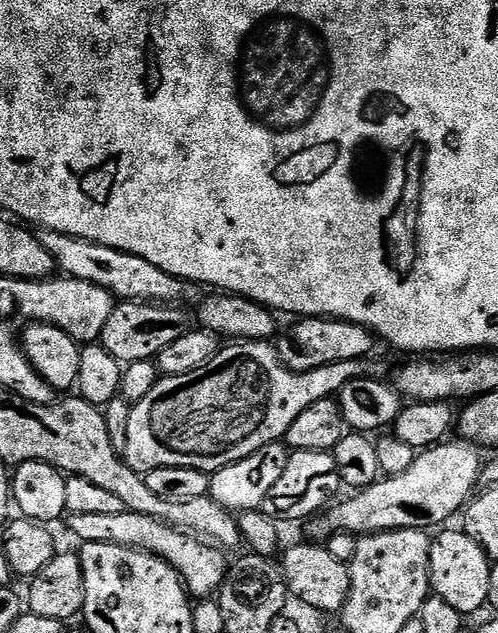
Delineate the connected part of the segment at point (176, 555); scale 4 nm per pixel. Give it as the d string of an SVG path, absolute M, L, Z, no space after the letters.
M125 509L122 513L114 513L107 517L95 513L78 513L68 515L66 524L80 538L81 544L109 543L134 547L138 551L149 551L160 559L165 559L180 574L180 582L188 589L192 597L212 597L219 592L224 578L230 570L230 559L227 559L221 548L179 528L163 523L160 519L139 515Z

